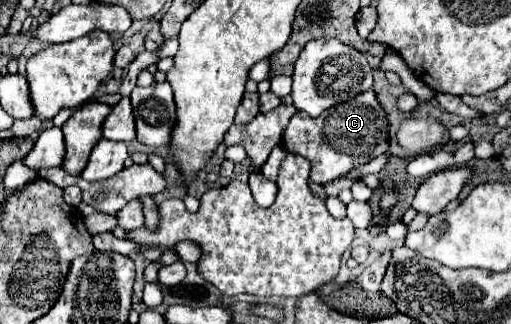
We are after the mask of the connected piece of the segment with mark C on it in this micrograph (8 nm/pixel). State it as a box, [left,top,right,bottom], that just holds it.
[282,91,388,183]

